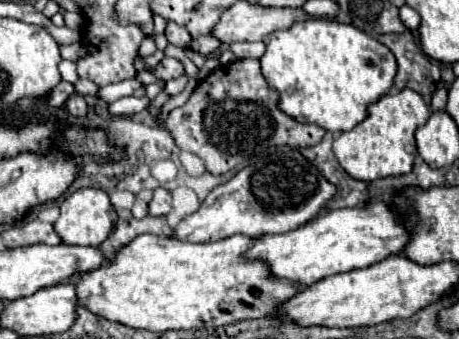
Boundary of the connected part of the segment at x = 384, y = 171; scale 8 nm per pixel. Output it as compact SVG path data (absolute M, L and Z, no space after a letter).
M405 88L399 90L397 94L387 94L379 102L369 106L369 116L361 124L357 124L353 130L335 136L333 142L335 158L351 178L363 182L407 174L411 172L413 160L417 156L415 130L423 126L427 118L429 118L429 108L417 92Z

